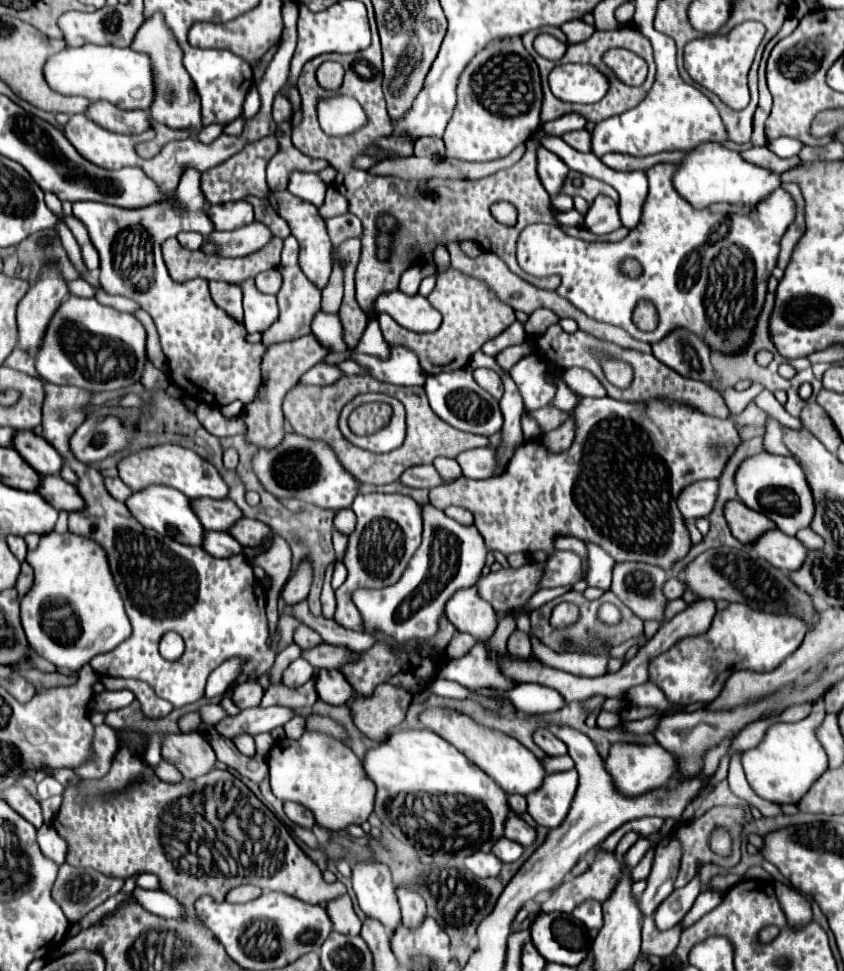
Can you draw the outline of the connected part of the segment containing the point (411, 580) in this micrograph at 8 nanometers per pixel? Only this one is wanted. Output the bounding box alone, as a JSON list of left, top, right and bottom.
[352,503,486,641]

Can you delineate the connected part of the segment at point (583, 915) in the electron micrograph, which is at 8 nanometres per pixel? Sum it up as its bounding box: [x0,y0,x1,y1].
[572,899,602,929]

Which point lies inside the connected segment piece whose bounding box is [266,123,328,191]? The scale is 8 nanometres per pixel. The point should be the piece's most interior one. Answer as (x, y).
(288, 158)

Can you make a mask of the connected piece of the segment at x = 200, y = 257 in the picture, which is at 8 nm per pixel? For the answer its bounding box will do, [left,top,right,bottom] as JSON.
[162,237,282,285]

